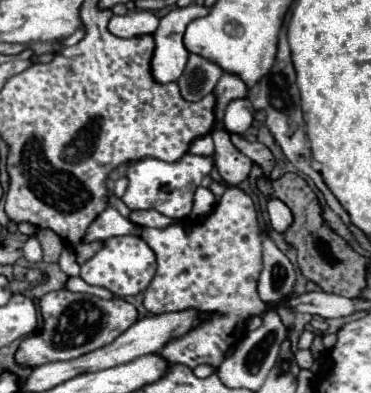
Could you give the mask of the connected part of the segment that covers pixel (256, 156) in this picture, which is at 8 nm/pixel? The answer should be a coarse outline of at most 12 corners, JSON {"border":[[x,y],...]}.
{"border":[[230,134],[234,146],[252,162],[260,164],[266,176],[274,158],[264,144],[248,142],[242,134]]}

